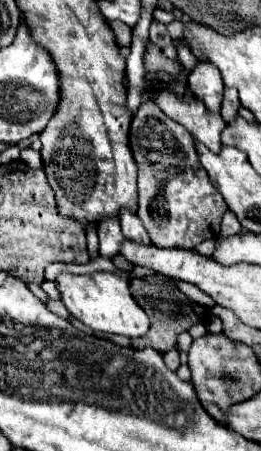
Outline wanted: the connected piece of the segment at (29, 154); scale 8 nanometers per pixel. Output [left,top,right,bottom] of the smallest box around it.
[21,146,43,168]

